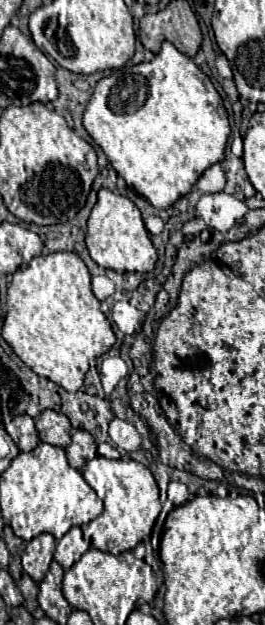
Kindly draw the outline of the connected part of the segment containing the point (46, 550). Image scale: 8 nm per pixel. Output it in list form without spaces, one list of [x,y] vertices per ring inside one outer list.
[[[39,534],[37,538],[33,538],[21,560],[23,560],[23,570],[39,584],[47,570],[49,570],[49,564],[53,560],[53,552],[55,552],[55,538],[51,534]]]

